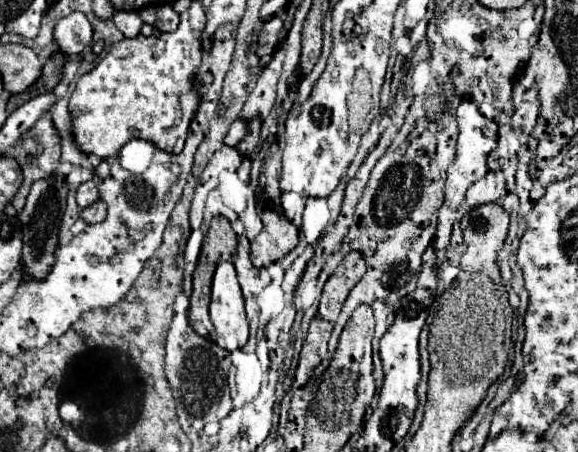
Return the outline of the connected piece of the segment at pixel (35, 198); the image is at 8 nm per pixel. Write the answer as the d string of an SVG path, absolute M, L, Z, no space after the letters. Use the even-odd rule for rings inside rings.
M50 177L36 181L30 189L28 201L24 211L18 215L24 231L24 251L22 251L22 261L26 263L26 271L30 275L38 275L42 279L46 271L50 271L50 263L54 263L54 247L58 245L58 227L62 221L66 209L66 185L64 177Z

